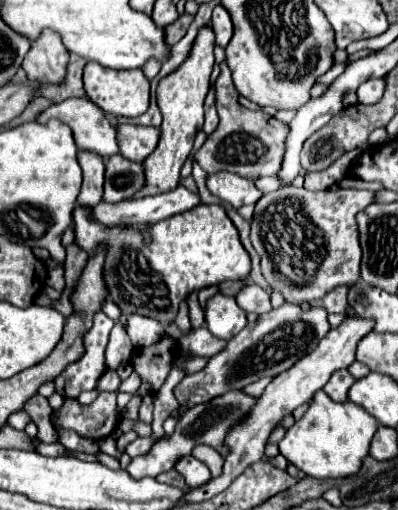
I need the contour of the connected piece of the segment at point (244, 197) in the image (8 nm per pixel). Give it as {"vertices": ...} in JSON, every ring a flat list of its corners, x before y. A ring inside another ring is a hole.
{"vertices":[[228,170,208,174,206,186,214,196,218,196,222,202,232,204,234,208,240,208,244,204,256,204,256,200,260,200,262,196,262,192,254,186,252,180]]}

